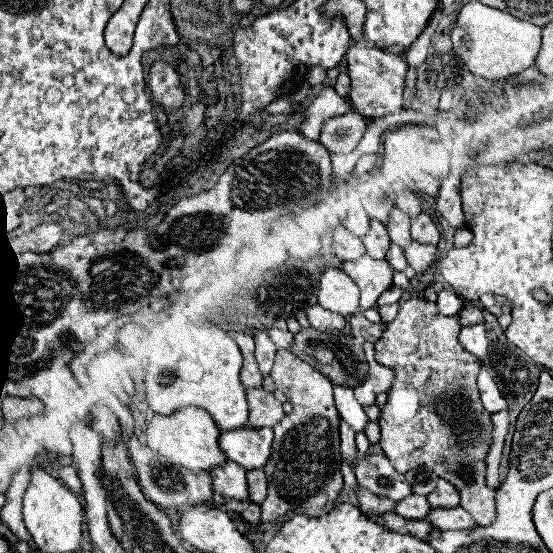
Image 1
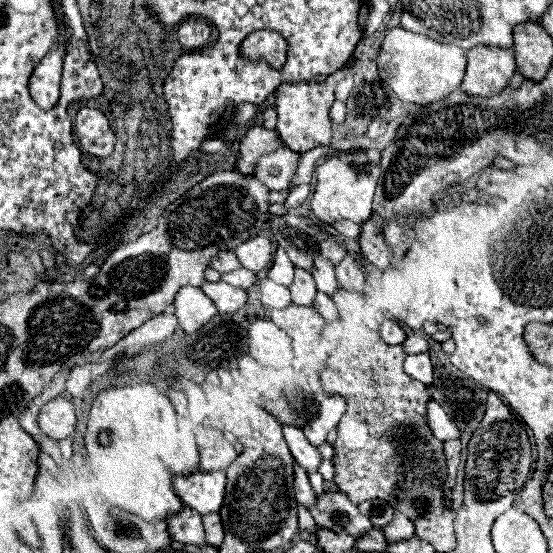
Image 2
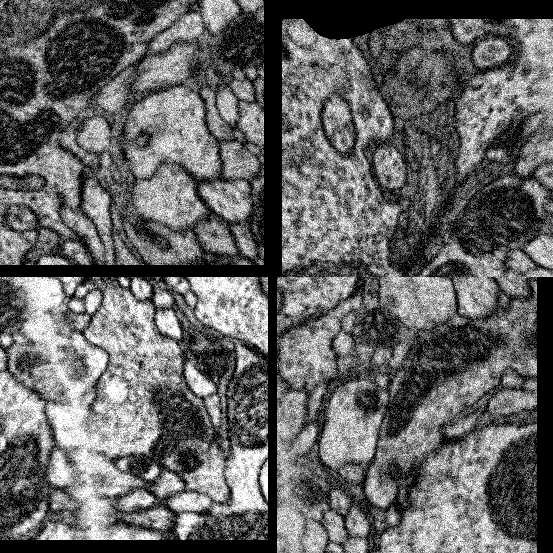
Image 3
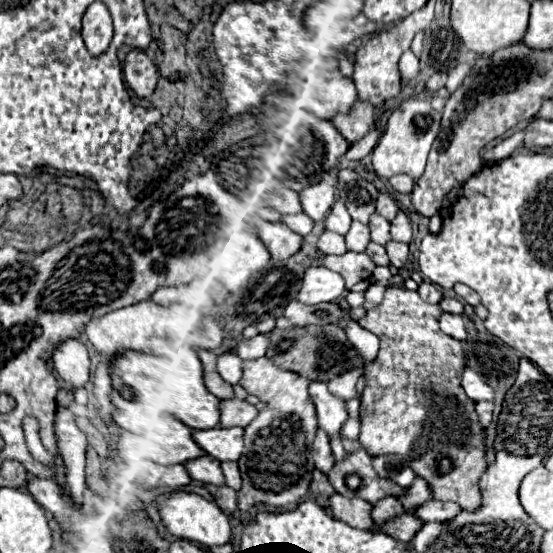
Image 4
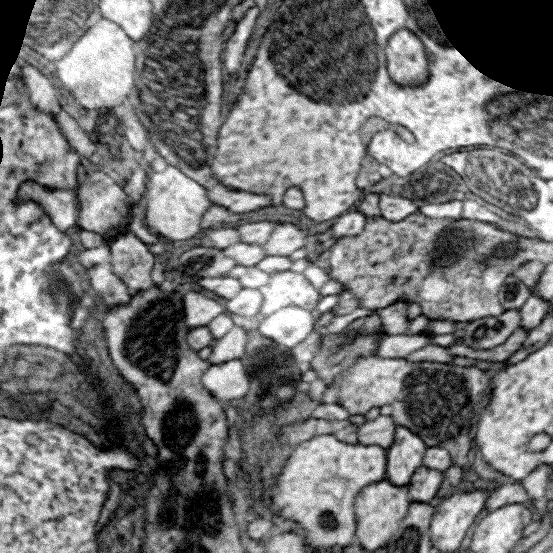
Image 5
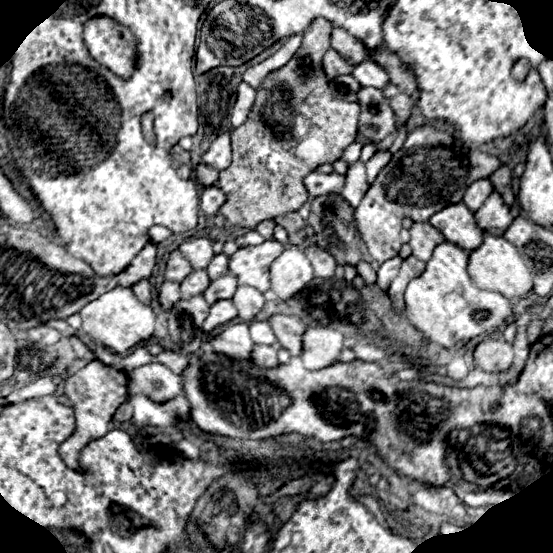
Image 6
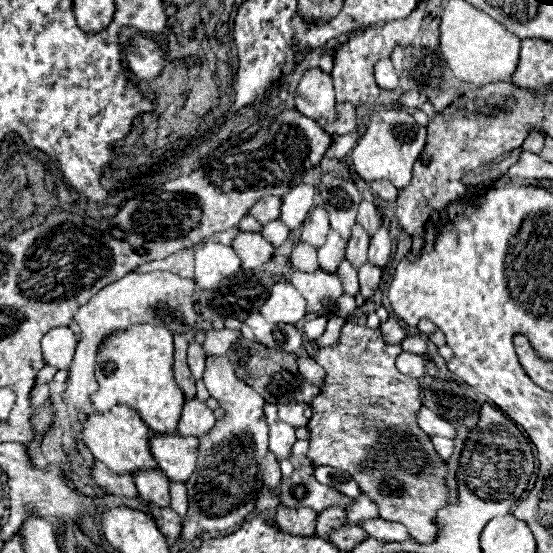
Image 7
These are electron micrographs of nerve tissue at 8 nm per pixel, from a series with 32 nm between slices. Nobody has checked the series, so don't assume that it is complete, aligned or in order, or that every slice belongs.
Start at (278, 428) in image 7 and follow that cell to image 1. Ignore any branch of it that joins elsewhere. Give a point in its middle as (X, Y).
(348, 408)

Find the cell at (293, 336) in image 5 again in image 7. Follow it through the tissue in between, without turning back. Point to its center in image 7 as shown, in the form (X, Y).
(283, 305)

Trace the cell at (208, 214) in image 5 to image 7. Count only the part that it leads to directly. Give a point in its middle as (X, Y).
(387, 192)

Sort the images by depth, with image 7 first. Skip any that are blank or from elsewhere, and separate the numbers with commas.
7, 4, 3, 2, 1, 6, 5

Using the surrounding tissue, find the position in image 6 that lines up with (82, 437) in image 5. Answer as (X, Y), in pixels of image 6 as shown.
(305, 506)

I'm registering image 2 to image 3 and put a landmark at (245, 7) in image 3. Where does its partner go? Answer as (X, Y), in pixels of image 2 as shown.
(225, 310)

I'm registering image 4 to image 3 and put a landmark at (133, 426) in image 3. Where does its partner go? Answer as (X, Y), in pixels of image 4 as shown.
(395, 422)

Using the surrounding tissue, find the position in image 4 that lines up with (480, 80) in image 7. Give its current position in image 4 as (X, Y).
(494, 49)

